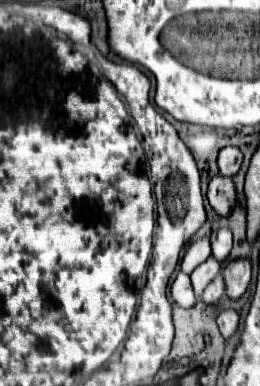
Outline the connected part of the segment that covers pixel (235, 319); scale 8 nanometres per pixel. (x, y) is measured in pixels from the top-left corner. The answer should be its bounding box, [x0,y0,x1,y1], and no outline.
[217,309,239,339]

